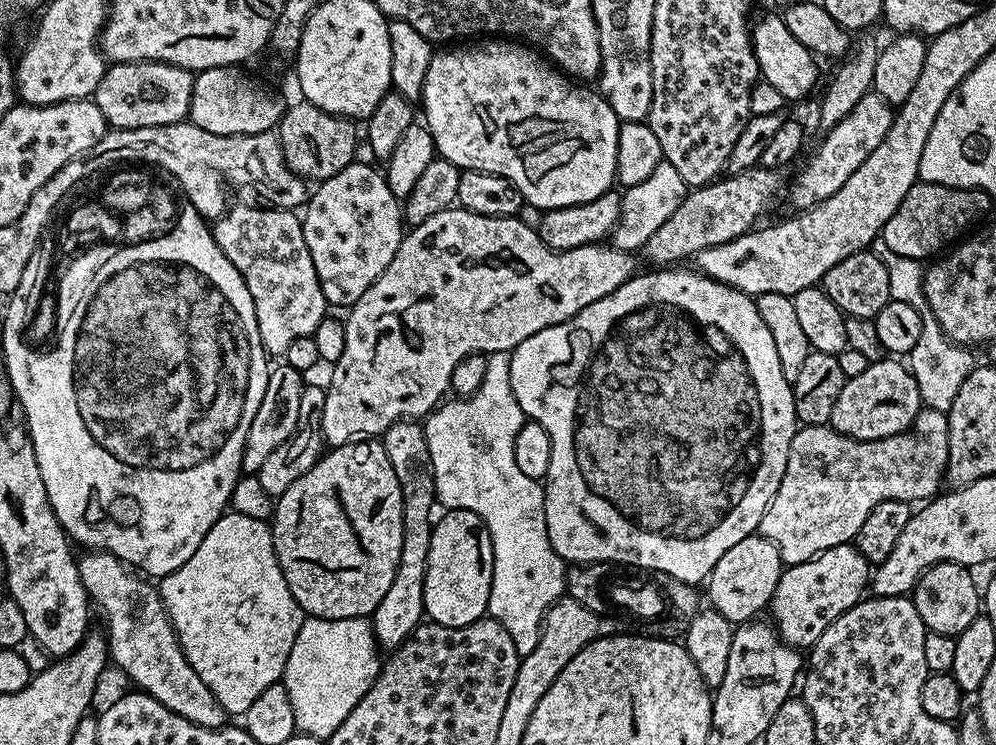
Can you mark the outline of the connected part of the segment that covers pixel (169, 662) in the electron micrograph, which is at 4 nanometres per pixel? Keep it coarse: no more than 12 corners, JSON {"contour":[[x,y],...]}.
{"contour":[[108,552],[79,557],[108,655],[135,687],[207,728],[198,678],[155,587]]}

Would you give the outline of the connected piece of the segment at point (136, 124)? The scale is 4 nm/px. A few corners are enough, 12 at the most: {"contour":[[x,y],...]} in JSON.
{"contour":[[113,63],[92,99],[117,131],[187,119],[191,71]]}

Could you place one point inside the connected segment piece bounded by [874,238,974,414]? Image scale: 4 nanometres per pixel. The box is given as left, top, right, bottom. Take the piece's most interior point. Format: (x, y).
(939, 366)

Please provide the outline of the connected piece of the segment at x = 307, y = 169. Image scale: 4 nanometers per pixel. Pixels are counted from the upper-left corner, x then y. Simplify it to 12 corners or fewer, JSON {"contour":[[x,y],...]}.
{"contour":[[289,103],[278,135],[288,168],[309,182],[356,158],[357,125]]}

